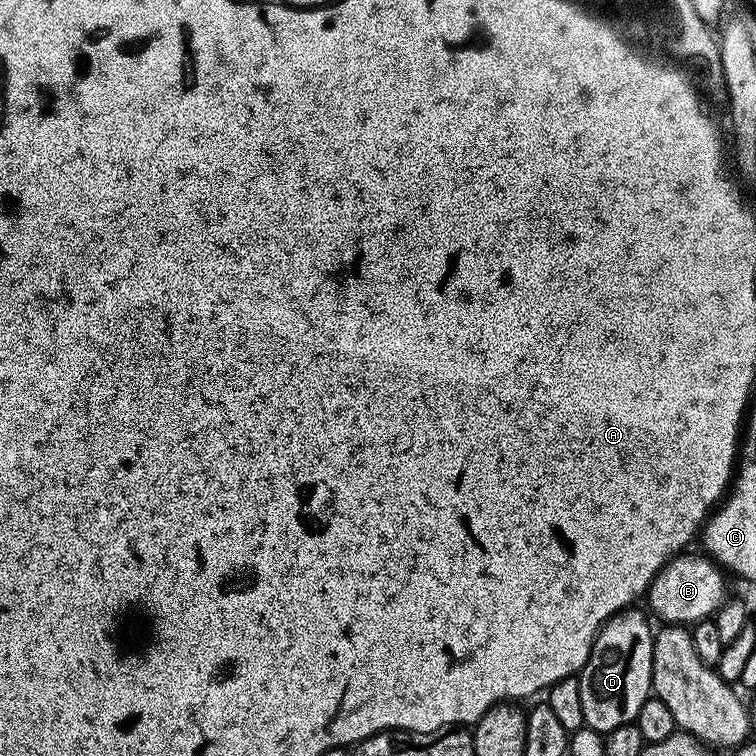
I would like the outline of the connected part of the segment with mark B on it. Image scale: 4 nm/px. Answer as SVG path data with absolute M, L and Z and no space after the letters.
M681 554L660 571L654 578L652 589L646 597L646 604L652 607L651 615L664 626L695 626L704 620L711 620L723 607L729 595L724 581L725 569L707 555L688 556Z

